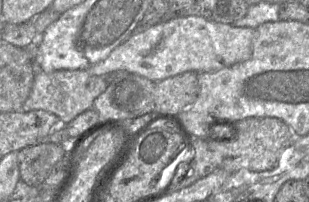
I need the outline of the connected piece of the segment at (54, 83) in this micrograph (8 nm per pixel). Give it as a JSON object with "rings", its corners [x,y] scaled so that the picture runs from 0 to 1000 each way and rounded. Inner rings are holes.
{"rings":[[[201,347],[165,366],[120,351],[100,460],[65,550],[139,545],[184,574],[197,619],[214,619],[252,569],[298,540],[307,490],[346,426],[346,376],[304,376],[282,347]]]}

